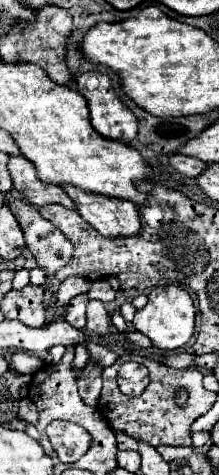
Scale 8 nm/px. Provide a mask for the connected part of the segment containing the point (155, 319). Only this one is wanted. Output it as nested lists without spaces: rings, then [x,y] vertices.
[[[161,285],[161,287],[153,287],[147,297],[149,297],[147,305],[135,313],[133,327],[139,333],[147,335],[153,347],[157,349],[171,351],[187,345],[195,327],[195,305],[189,293],[177,285]]]

